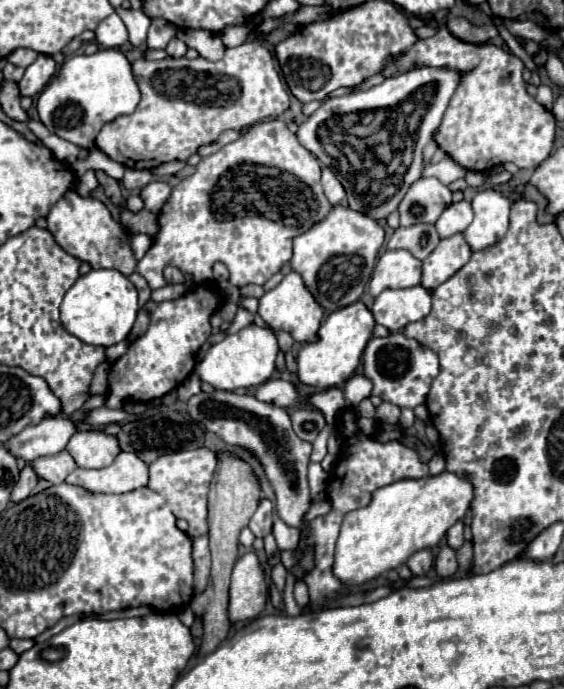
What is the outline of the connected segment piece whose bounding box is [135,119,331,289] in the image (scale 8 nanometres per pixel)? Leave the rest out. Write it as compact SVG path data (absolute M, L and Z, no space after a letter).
M273 119L273 121L255 123L255 125L251 125L247 131L243 131L237 141L233 141L233 143L221 147L217 153L211 153L211 155L203 157L203 159L197 163L195 173L189 175L189 177L185 177L185 179L181 179L181 181L173 187L173 191L171 191L167 203L163 205L163 209L161 209L161 213L159 213L159 231L157 231L153 243L151 243L149 251L145 253L145 257L137 263L137 269L135 269L135 271L147 279L147 283L149 283L151 289L165 287L163 269L169 267L169 265L177 267L177 269L179 269L181 273L185 273L185 275L191 275L191 277L195 279L195 283L201 285L201 283L211 281L213 265L215 265L217 261L221 261L221 263L227 265L227 269L229 269L229 281L231 281L233 285L237 285L237 287L245 287L245 285L249 285L249 283L263 285L263 283L265 283L271 275L275 275L285 263L289 263L291 253L293 253L293 251L291 251L293 237L305 233L307 229L311 229L311 225L319 223L319 221L329 213L329 209L331 209L331 203L327 201L327 197L323 195L323 189L321 189L321 167L319 167L317 157L315 157L313 153L309 153L309 151L297 141L297 137L287 129L287 125L285 125L283 121Z

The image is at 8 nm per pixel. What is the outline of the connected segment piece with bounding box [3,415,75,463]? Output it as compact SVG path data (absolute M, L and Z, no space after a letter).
M57 415L43 419L39 425L23 429L15 437L7 439L3 445L11 449L13 457L31 463L37 457L55 455L63 451L73 433L75 433L75 423L63 415Z

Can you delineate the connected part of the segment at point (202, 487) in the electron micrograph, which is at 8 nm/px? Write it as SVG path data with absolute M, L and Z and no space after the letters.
M193 449L193 451L175 451L159 457L149 465L149 489L161 493L173 515L177 519L185 519L189 523L189 535L199 537L207 533L207 493L209 481L217 467L217 459L209 449Z

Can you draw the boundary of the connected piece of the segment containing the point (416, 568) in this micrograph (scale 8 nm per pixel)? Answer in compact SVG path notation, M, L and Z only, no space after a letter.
M429 549L417 551L415 555L411 555L411 557L409 557L407 567L409 567L409 569L411 569L411 573L413 573L413 575L417 575L417 577L427 575L427 573L431 571L431 567L433 567L433 555L431 555L431 551L429 551Z

